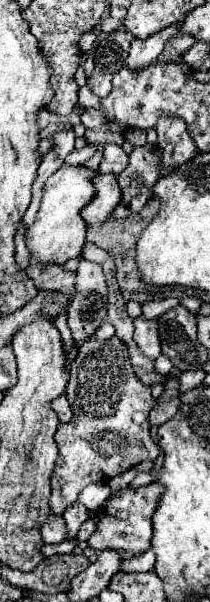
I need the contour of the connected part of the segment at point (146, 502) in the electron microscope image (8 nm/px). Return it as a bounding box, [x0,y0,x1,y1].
[90,481,164,555]

